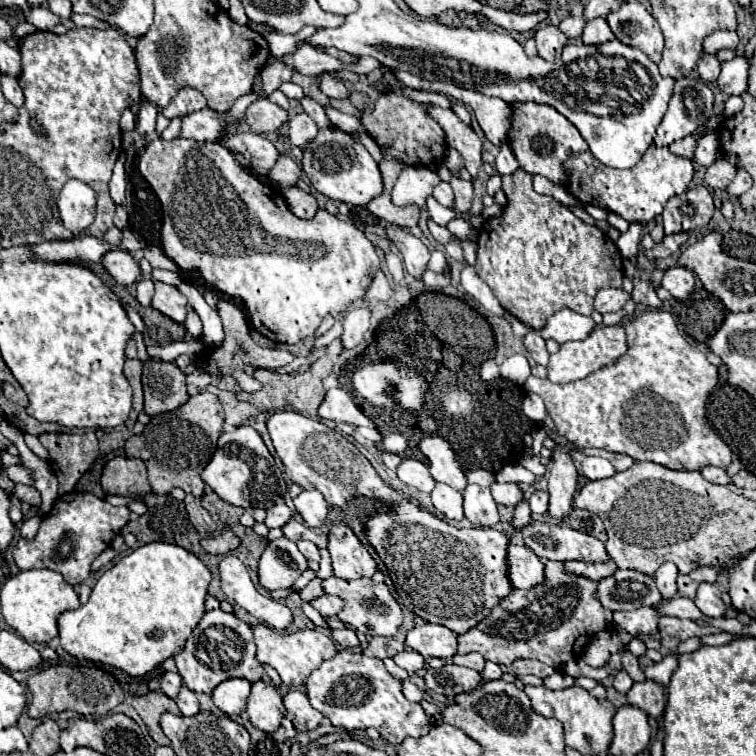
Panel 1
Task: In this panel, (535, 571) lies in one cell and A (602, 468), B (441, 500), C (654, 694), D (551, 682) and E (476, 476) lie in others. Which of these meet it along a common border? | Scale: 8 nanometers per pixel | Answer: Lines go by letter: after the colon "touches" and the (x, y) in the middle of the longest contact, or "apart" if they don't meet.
A: apart
B: apart
C: apart
D: apart
E: apart

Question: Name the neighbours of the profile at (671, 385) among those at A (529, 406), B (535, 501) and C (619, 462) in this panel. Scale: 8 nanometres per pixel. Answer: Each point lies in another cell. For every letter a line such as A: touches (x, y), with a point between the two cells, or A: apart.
A: touches (542, 399)
B: apart
C: touches (610, 451)

